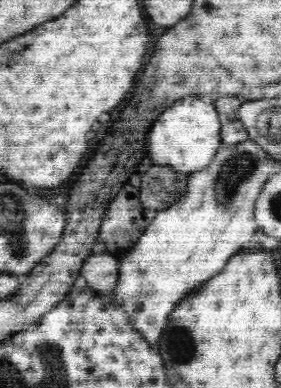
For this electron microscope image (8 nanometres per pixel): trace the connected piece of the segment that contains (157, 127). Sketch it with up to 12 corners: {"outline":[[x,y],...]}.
{"outline":[[186,96],[148,133],[152,166],[207,168],[223,145],[211,101]]}

